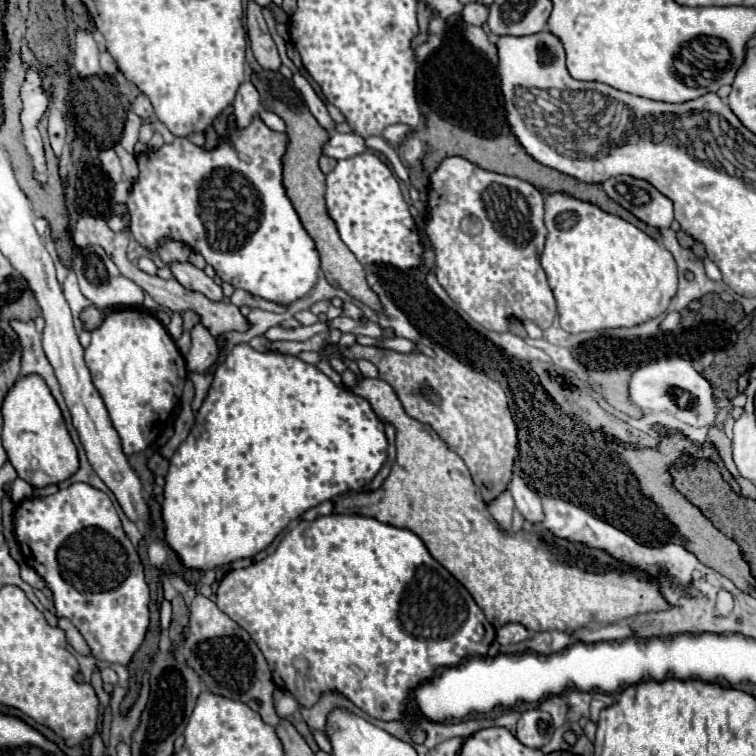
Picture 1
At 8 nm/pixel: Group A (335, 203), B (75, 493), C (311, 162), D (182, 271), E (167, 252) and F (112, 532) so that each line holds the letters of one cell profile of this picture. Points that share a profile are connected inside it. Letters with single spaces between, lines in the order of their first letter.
A
B F
C
D
E

